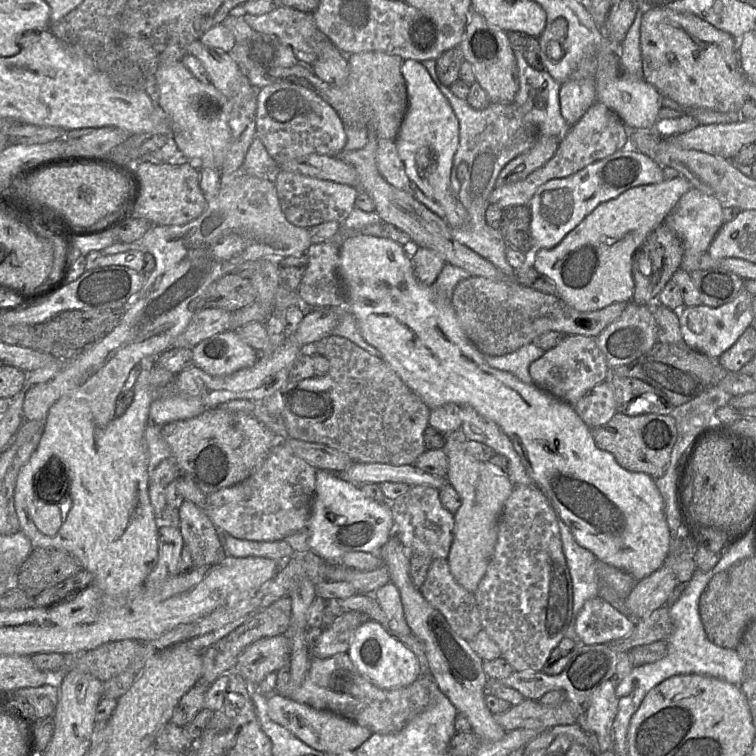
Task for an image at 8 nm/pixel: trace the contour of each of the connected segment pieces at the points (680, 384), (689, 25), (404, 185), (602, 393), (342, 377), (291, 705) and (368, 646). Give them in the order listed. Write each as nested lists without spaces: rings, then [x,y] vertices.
[[[684,341],[678,343],[656,342],[645,354],[634,361],[610,370],[611,375],[640,379],[663,392],[673,407],[689,402],[702,392],[715,386],[727,370],[718,358],[689,347]]]
[[[670,9],[642,14],[640,48],[643,78],[683,107],[739,112],[749,98],[738,52],[739,39],[692,14]]]
[[[378,139],[376,162],[380,174],[392,187],[411,193],[412,182],[405,173],[395,141]]]
[[[607,380],[591,388],[571,405],[591,430],[606,424],[616,413],[613,390]]]
[[[334,333],[329,334],[324,340],[326,343],[324,357],[330,364],[325,376],[314,376],[290,383],[258,402],[284,420],[288,436],[292,439],[325,444],[344,452],[355,463],[414,465],[417,458],[427,449],[424,431],[430,425],[431,409],[381,357],[371,355],[348,339]]]
[[[277,693],[267,696],[267,714],[271,720],[292,732],[310,747],[330,754],[341,754],[361,746],[373,732],[334,712],[319,710]]]
[[[373,619],[356,629],[347,654],[364,677],[383,689],[408,686],[422,675],[416,655],[386,627]]]

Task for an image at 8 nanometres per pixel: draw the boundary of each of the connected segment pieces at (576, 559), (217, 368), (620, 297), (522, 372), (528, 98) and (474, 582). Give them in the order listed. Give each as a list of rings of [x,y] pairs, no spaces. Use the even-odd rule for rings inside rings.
[[[547,498],[547,503],[555,515],[560,530],[563,553],[572,579],[573,612],[577,616],[589,599],[598,596],[596,573],[598,559],[591,551],[576,542],[551,498]]]
[[[232,329],[204,339],[192,351],[193,365],[213,376],[230,375],[239,370],[252,367],[258,358],[257,351],[240,338],[237,330]]]
[[[682,175],[656,184],[631,188],[618,197],[598,205],[562,241],[551,249],[539,249],[531,255],[533,267],[550,278],[556,285],[557,295],[578,311],[600,310],[616,302],[629,302],[634,291],[633,262],[635,252],[648,236],[662,224],[677,205],[679,199],[691,188]]]
[[[534,344],[524,345],[518,350],[502,356],[484,355],[486,362],[493,368],[509,372],[522,382],[533,385],[529,373],[530,364],[544,354],[544,350]]]
[[[513,49],[513,53],[517,62],[519,89],[511,103],[490,103],[487,108],[477,110],[467,101],[457,98],[441,81],[436,83],[459,122],[459,144],[453,158],[450,178],[455,198],[466,211],[466,220],[460,227],[452,228],[451,234],[458,243],[491,262],[509,277],[515,277],[516,270],[505,256],[507,244],[500,228],[490,227],[485,218],[489,196],[495,190],[497,178],[508,162],[547,137],[561,139],[571,127],[561,114],[561,83],[545,69],[532,67],[522,50]],[[461,163],[468,165],[467,176],[462,183],[457,178],[457,168]]]
[[[462,429],[443,435],[443,450],[449,461],[445,478],[462,500],[455,514],[455,534],[448,562],[455,580],[474,594],[486,574],[497,541],[498,521],[515,485],[503,470],[489,461],[479,461],[467,452],[467,438]]]

